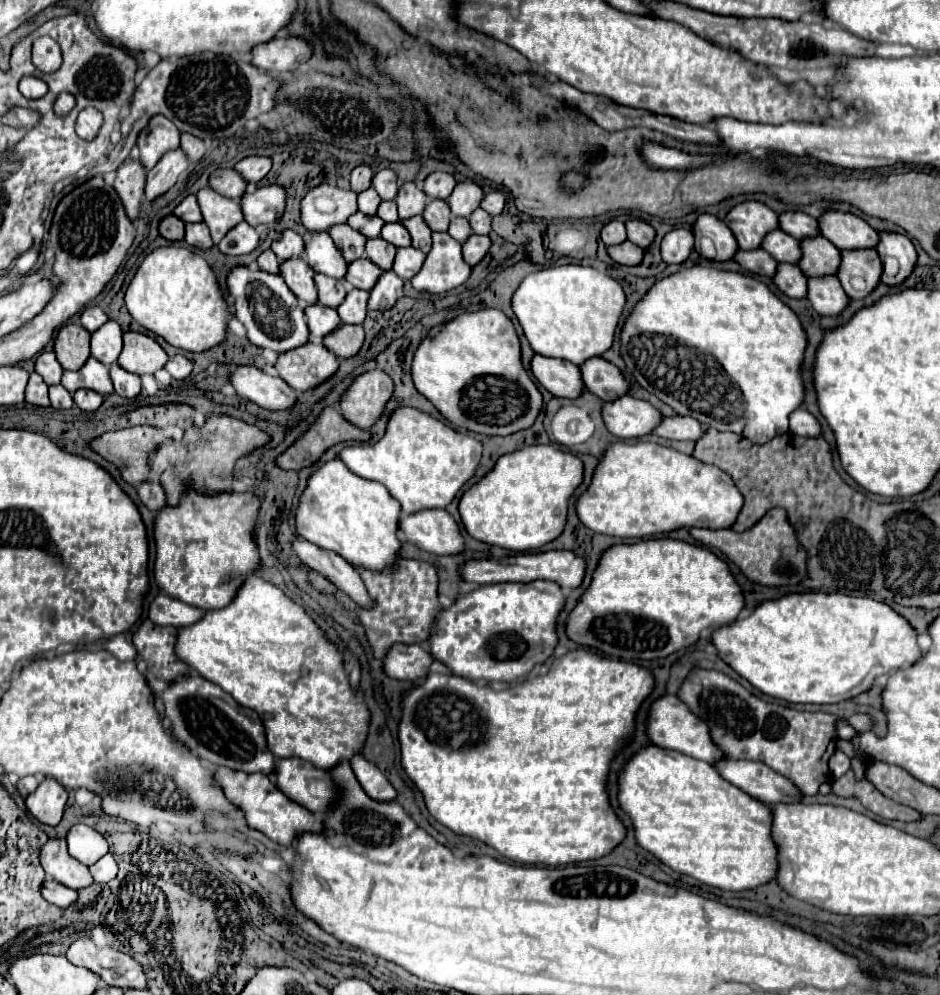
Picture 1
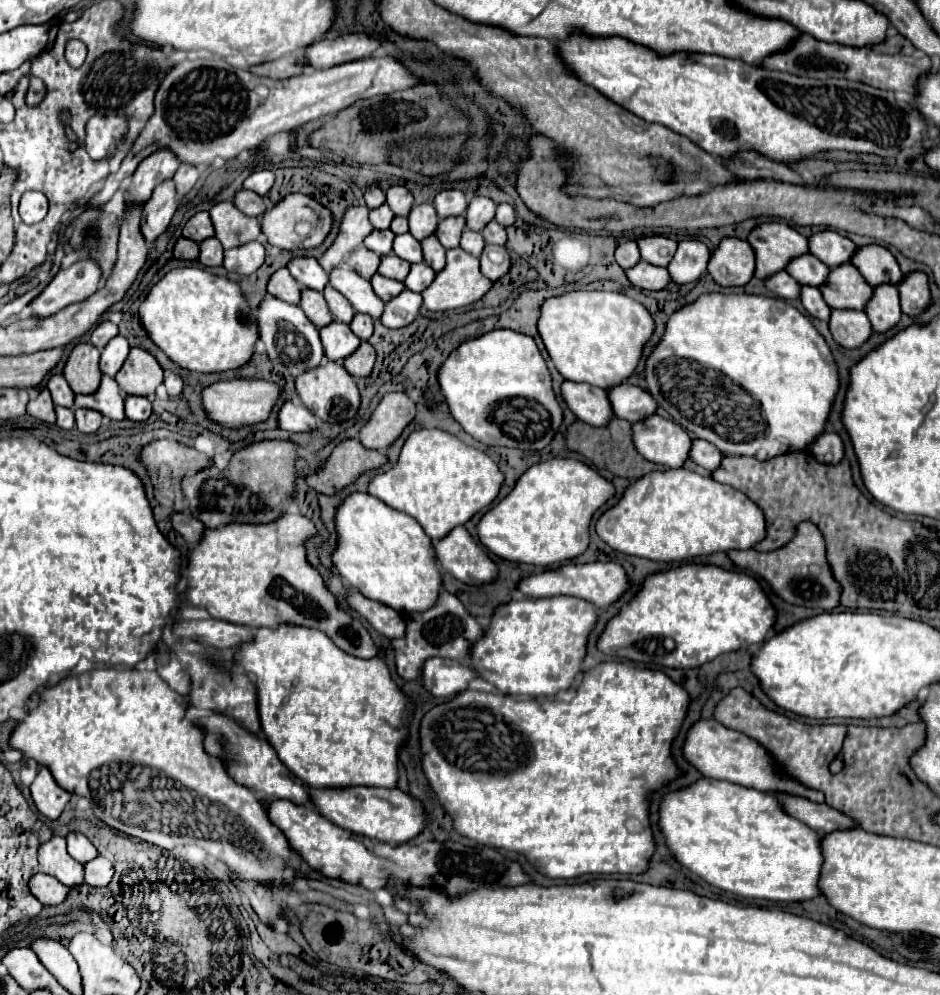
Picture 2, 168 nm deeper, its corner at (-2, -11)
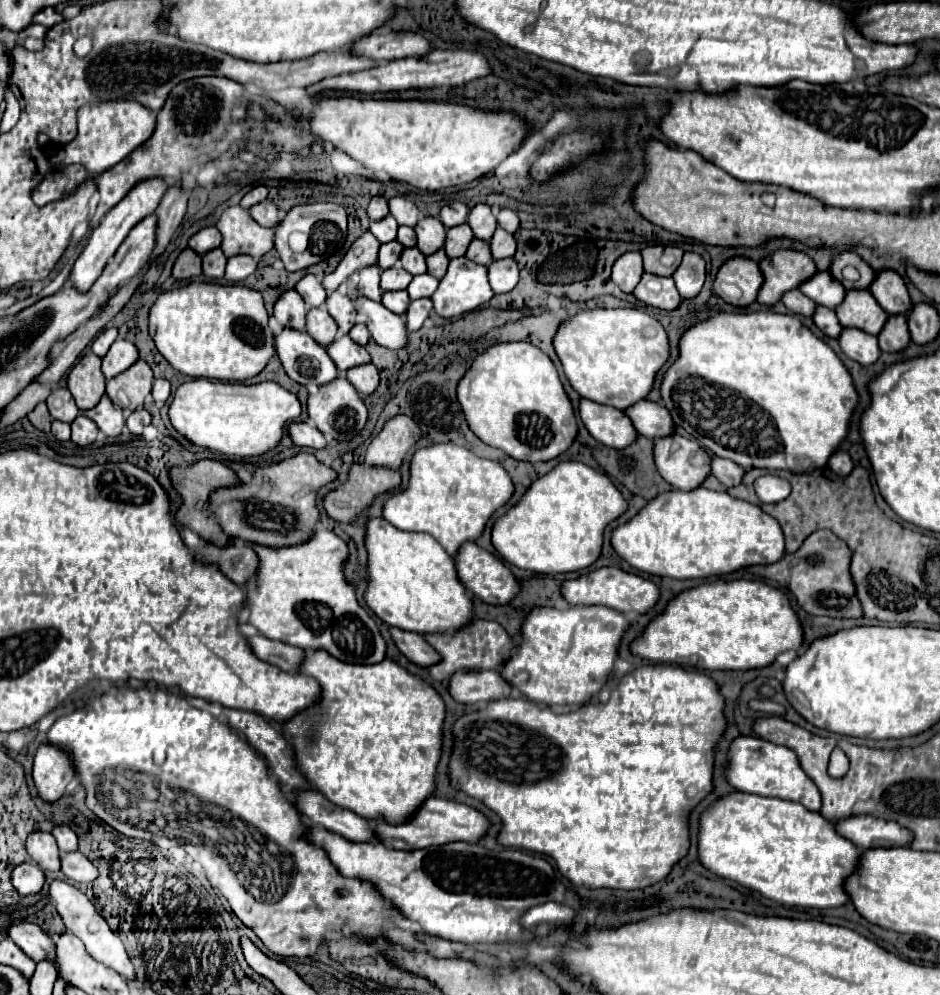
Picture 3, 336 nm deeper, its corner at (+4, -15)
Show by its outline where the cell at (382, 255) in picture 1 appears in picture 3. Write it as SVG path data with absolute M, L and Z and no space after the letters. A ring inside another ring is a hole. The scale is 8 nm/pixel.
M400 264L392 266L390 270L382 270L382 280L380 288L384 292L396 292L396 290L406 290L412 280L412 274L408 274Z

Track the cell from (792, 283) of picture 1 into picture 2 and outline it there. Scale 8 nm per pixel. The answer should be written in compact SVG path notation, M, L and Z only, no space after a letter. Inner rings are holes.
M800 286L800 302L806 308L806 312L818 320L828 320L830 308L824 304L824 298L820 296L820 290L814 286Z

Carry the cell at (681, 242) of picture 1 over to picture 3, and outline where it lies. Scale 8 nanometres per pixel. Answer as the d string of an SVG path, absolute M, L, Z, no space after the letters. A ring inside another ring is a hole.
M686 252L682 264L674 272L674 282L682 298L696 298L706 280L706 264L702 256L694 252Z

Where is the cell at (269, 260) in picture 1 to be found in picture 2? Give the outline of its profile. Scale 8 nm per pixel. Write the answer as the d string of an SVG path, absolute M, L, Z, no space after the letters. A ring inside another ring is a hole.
M280 268L270 276L268 292L280 300L290 302L290 304L300 302L300 284L290 276L290 272L286 268Z

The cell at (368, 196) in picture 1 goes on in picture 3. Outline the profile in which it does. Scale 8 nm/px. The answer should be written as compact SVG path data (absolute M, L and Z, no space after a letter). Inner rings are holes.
M386 216L386 218L378 220L378 222L372 222L372 224L370 224L370 232L372 232L382 244L392 242L392 240L396 240L398 222L394 220L394 216Z

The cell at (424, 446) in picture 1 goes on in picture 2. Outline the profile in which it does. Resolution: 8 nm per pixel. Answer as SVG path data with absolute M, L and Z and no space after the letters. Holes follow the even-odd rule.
M420 428L406 438L398 464L370 480L368 494L410 514L432 540L438 540L488 506L498 496L502 482L504 476L488 454L466 446L444 430Z

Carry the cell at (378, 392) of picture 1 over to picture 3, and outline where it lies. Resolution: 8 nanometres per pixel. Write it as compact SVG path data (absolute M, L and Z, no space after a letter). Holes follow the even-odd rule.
M394 416L386 422L382 432L372 440L366 450L366 464L386 466L398 470L404 462L406 452L418 444L422 430L408 416Z

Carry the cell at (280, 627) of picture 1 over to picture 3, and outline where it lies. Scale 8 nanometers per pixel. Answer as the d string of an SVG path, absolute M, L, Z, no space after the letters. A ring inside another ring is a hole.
M314 650L314 652L306 652L306 658L302 662L300 672L316 678L322 684L322 700L310 712L306 712L302 716L296 716L294 720L290 720L284 726L284 732L290 734L292 740L294 740L294 748L296 748L296 754L298 754L298 766L300 766L300 770L336 806L350 808L356 814L360 814L362 818L382 818L382 820L388 820L388 824L408 822L418 812L418 808L424 804L424 800L430 798L436 792L436 768L438 768L440 754L442 754L444 720L446 720L446 704L444 704L442 696L434 690L434 686L430 682L426 682L418 674L410 674L406 668L398 666L396 662L392 662L388 658L382 660L380 664L362 666L362 664L346 664L346 662L340 662L340 660L332 658L324 650Z

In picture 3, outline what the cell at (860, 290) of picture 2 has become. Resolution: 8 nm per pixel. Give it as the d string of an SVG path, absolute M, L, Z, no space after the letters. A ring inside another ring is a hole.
M868 290L846 292L846 298L836 308L836 314L844 328L860 328L872 336L878 336L888 316Z

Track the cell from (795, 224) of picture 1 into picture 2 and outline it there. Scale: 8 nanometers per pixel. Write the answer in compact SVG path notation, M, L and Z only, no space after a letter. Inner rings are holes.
M822 230L808 236L808 250L812 256L828 264L830 268L840 266L844 262L850 262L856 244L844 236L840 236L836 230Z

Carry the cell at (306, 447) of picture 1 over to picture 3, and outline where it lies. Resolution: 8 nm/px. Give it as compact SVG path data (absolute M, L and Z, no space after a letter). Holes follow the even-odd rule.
M354 464L348 480L324 498L324 508L330 518L350 524L372 506L374 498L398 488L400 482L402 478L396 470Z

